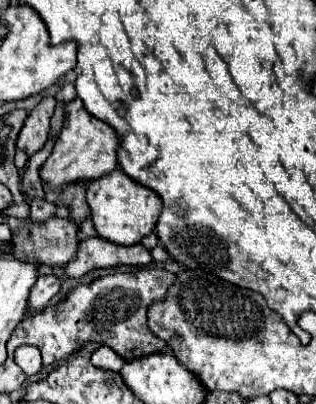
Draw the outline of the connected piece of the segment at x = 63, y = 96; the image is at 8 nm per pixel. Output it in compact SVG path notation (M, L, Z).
M67 82L67 84L63 84L63 86L61 86L61 90L59 90L59 92L57 92L57 96L55 96L55 100L57 100L57 102L65 102L65 104L67 104L67 102L71 102L71 100L75 100L75 98L77 98L75 86L73 86L73 84L69 84L69 82Z

